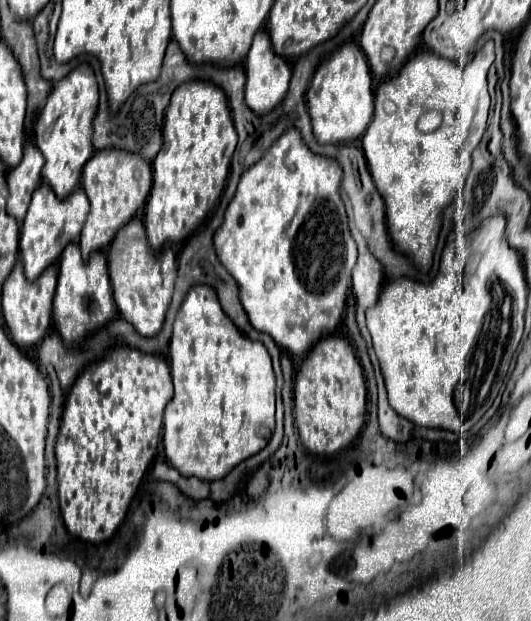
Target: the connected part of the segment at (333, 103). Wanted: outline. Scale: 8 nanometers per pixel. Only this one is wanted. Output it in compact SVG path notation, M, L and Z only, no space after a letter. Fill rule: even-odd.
M357 44L342 46L318 66L306 100L312 130L320 144L348 144L362 138L374 114L374 92L366 56Z

